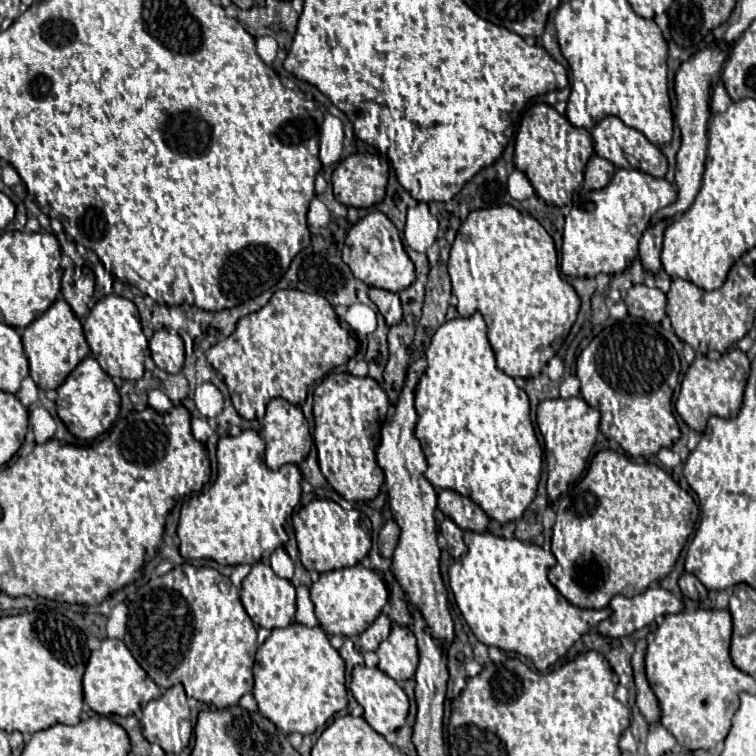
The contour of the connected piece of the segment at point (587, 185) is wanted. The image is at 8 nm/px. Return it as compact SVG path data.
M594 154L588 160L588 166L584 170L582 188L584 190L600 190L600 188L604 188L610 182L614 172L616 172L616 166L612 162L608 162L608 160L604 160L604 158Z

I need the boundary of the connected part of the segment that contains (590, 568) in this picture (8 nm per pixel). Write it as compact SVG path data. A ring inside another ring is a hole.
M600 450L592 458L586 476L558 500L558 518L552 536L552 554L558 564L550 568L548 580L568 602L580 608L598 610L606 608L616 594L640 594L674 568L674 562L698 520L698 512L700 510L694 498L660 466L636 464L614 450Z

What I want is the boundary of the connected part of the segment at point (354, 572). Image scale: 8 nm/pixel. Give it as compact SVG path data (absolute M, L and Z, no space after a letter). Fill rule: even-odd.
M362 564L340 568L320 574L320 580L310 586L310 598L316 606L316 616L320 626L328 634L342 634L348 638L360 636L380 614L388 602L388 588L374 570L364 568Z

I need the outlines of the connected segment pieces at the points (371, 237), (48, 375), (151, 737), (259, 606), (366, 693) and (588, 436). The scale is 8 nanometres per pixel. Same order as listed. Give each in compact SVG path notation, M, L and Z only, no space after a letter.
M370 212L350 228L344 242L342 258L356 278L374 288L402 292L416 280L414 262L408 258L396 226L382 212Z
M58 298L40 318L36 318L22 332L22 344L30 362L30 378L42 390L58 388L66 380L66 376L76 368L76 364L90 354L82 324L76 314L72 314L72 308L68 306L68 302L64 302L64 298Z
M176 684L160 698L150 700L142 710L140 724L148 742L160 744L164 752L182 752L192 736L190 708L184 686Z
M258 562L252 566L250 574L242 580L242 590L240 590L240 600L250 614L253 623L262 628L286 628L294 622L294 612L296 612L296 590L290 580L280 578L274 574L270 564Z
M354 666L350 690L356 698L356 702L364 708L364 720L382 736L396 732L406 724L408 718L408 696L398 686L396 680L392 680L388 674L384 674L378 668L366 668L366 666Z
M574 396L568 400L556 398L556 400L540 402L536 420L544 436L544 452L546 452L546 464L548 464L548 502L552 504L584 472L586 458L590 456L590 450L598 436L600 412L588 406L584 398L580 396Z

